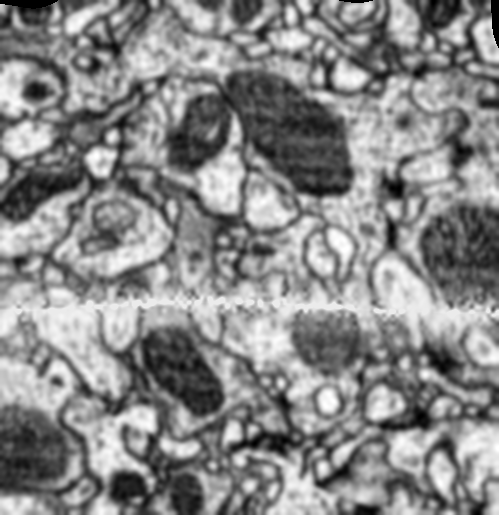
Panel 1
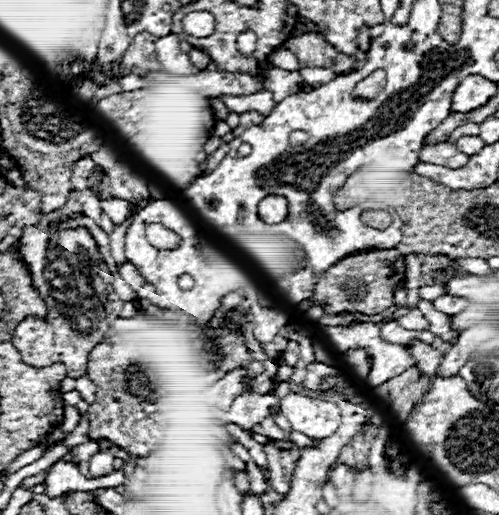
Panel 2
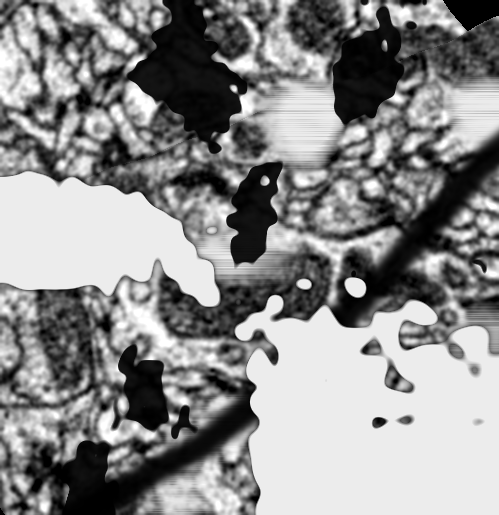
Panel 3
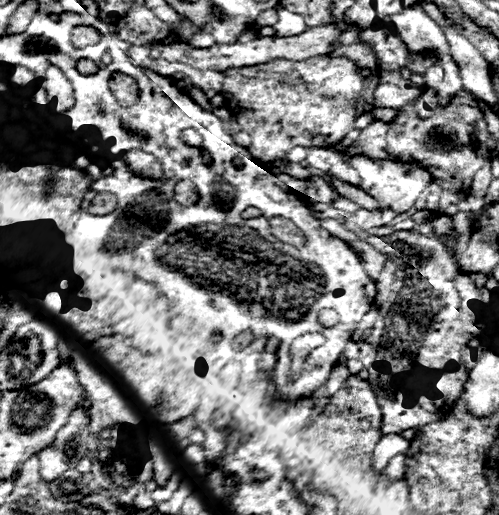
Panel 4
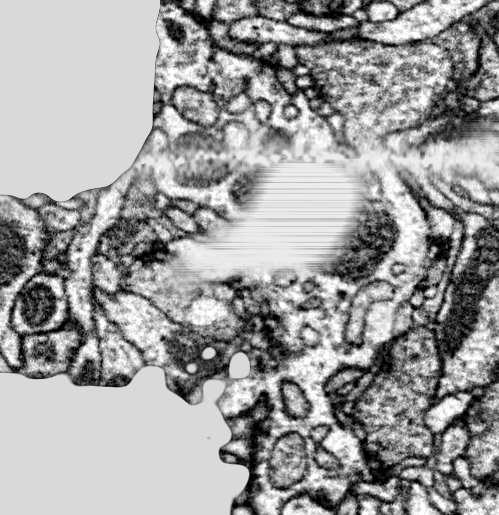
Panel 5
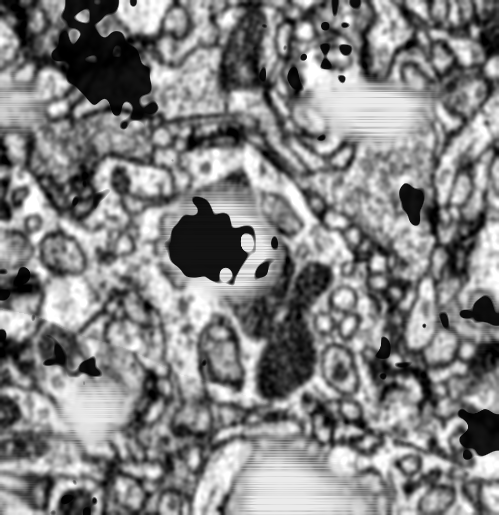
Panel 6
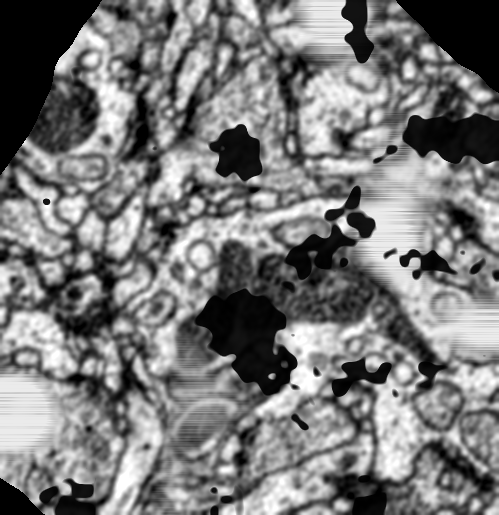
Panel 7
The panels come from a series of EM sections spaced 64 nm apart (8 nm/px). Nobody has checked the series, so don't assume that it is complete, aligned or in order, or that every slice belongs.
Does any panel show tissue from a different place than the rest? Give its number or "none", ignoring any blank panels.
1

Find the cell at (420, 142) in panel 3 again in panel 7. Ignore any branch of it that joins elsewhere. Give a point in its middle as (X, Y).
(154, 511)

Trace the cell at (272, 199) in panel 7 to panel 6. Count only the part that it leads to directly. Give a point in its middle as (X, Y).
(336, 220)

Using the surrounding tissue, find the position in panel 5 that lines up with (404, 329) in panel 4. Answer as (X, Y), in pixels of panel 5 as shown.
(470, 285)

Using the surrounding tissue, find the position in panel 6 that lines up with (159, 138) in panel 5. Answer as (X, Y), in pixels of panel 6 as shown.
(307, 397)

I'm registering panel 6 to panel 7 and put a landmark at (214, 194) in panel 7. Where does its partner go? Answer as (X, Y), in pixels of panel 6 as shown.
(368, 246)

